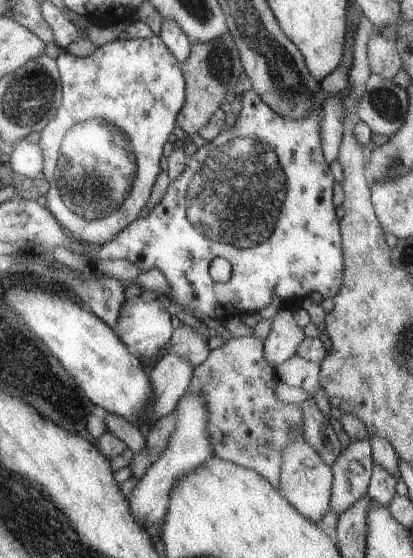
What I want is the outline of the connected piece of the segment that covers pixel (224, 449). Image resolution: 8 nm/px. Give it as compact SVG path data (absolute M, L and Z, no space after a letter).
M241 336L225 341L223 346L211 350L204 362L201 362L193 372L189 388L186 392L203 392L209 408L209 436L213 444L214 455L233 462L247 469L253 469L270 483L280 483L281 452L287 444L297 436L293 426L304 424L304 415L300 404L285 404L275 396L277 383L274 367L265 360L264 340L255 336Z

